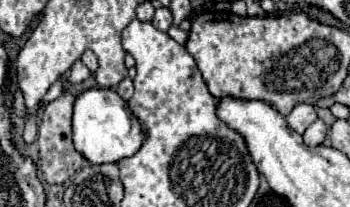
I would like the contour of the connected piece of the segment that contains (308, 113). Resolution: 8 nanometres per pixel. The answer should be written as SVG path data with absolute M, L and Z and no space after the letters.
M300 103L300 105L296 105L296 109L292 109L292 113L290 113L286 119L288 119L288 125L290 125L296 133L304 133L304 131L316 121L314 105Z

